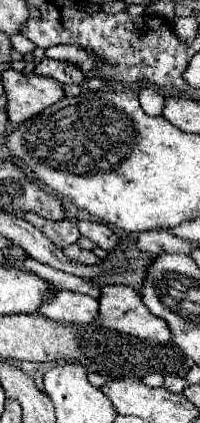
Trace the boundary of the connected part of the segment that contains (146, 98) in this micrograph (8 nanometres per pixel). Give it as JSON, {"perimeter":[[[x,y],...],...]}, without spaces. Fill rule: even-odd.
{"perimeter":[[[142,88],[140,90],[140,104],[150,116],[162,116],[166,100],[164,100],[164,96],[156,94],[152,88]]]}

